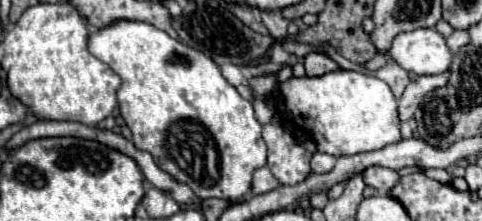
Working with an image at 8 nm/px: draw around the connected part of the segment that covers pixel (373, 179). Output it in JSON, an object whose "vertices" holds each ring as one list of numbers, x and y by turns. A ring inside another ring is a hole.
{"vertices":[[368,168,364,174,364,182,368,186,374,186,380,190,380,194,388,194,390,188,394,188,398,184,398,178,400,174,396,170,390,170,390,168]]}

